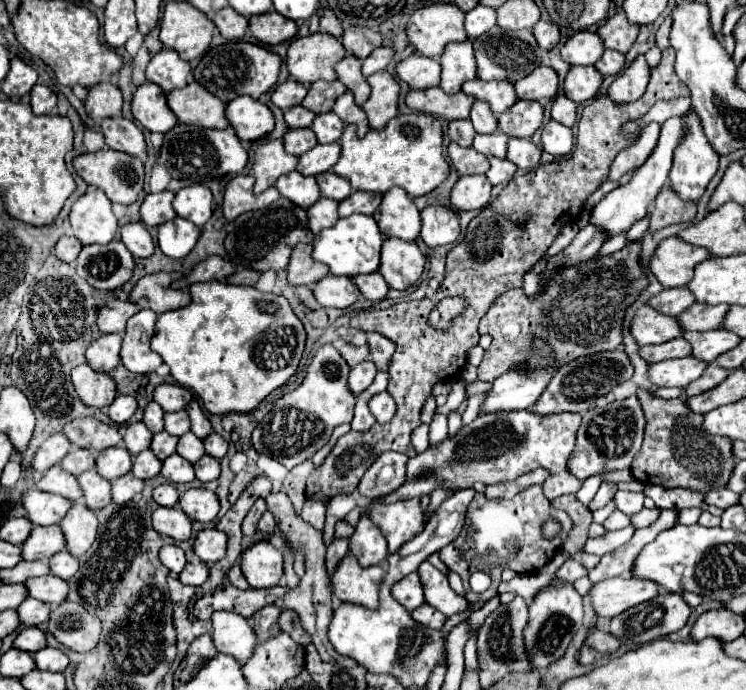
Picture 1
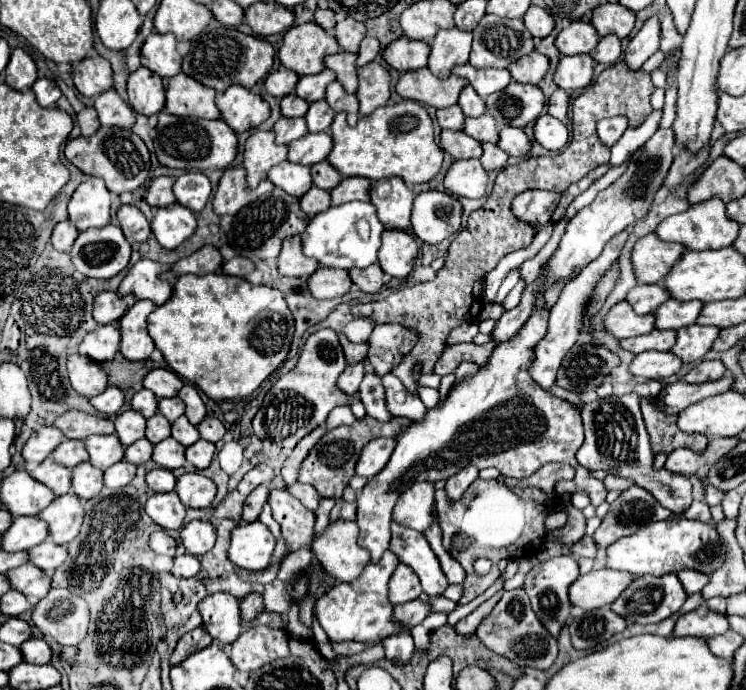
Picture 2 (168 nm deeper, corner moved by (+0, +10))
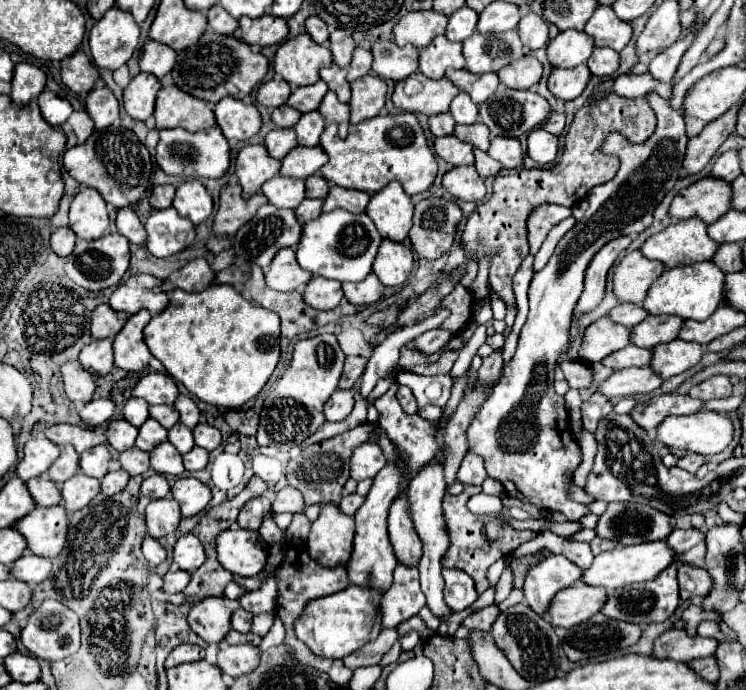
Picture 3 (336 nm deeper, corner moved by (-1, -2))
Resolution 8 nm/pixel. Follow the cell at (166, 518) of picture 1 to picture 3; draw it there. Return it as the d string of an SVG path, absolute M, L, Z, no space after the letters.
M172 497L150 501L150 505L146 507L146 527L154 539L174 533L178 529L180 519L182 515L180 515L178 501L174 501Z

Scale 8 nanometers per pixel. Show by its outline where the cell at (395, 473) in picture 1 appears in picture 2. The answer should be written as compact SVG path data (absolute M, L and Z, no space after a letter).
M379 437L379 439L369 441L359 455L355 473L359 477L367 477L367 479L375 477L375 473L379 473L383 469L383 465L387 465L387 459L391 457L393 449L395 449L395 439Z

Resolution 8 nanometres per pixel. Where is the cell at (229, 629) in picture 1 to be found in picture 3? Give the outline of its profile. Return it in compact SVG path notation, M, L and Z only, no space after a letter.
M208 597L194 605L188 615L190 627L206 641L206 643L222 643L228 631L232 629L232 611L226 607L222 597Z

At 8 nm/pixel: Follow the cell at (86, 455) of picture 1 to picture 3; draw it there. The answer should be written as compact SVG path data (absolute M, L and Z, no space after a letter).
M62 447L60 457L48 469L48 477L52 481L56 481L58 485L62 485L64 481L68 481L70 477L74 477L80 471L80 463L78 461L80 461L80 455L72 447Z

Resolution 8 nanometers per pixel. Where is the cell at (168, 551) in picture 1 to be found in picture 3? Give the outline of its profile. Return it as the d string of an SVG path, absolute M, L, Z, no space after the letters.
M146 537L142 543L142 553L150 565L160 565L166 559L166 549L152 537Z

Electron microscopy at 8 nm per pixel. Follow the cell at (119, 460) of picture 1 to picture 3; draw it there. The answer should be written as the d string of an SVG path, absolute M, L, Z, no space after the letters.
M96 445L80 455L80 469L88 477L102 479L108 473L108 463L110 463L110 451L106 445Z

